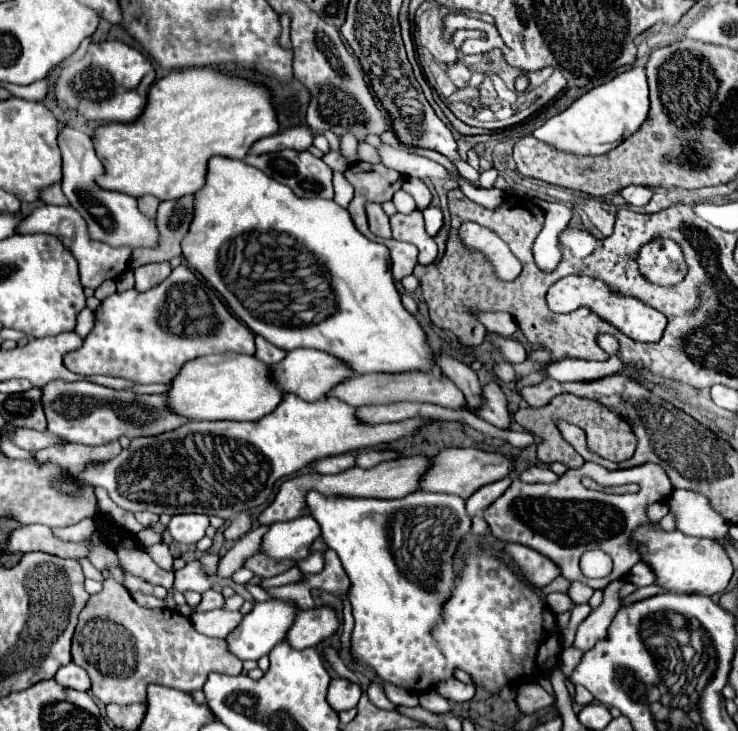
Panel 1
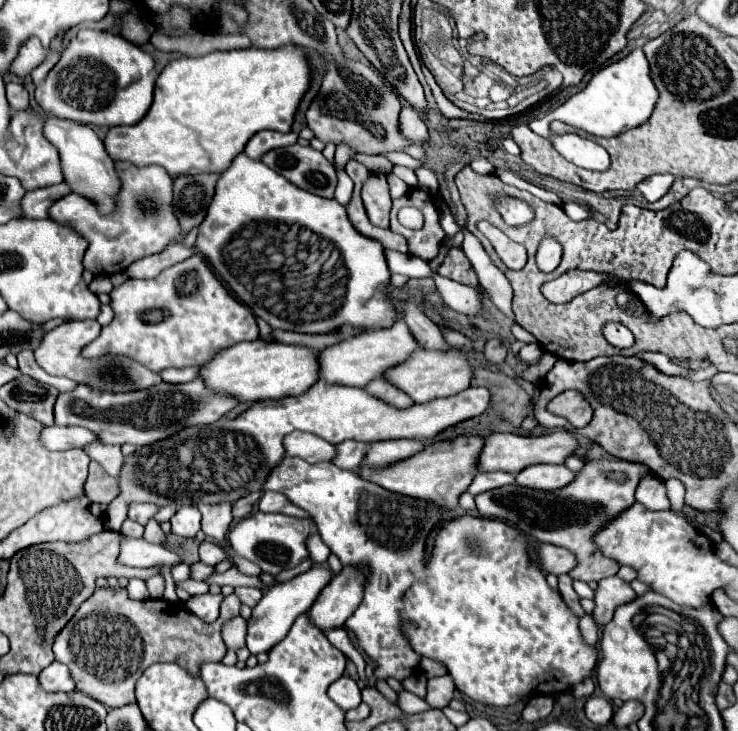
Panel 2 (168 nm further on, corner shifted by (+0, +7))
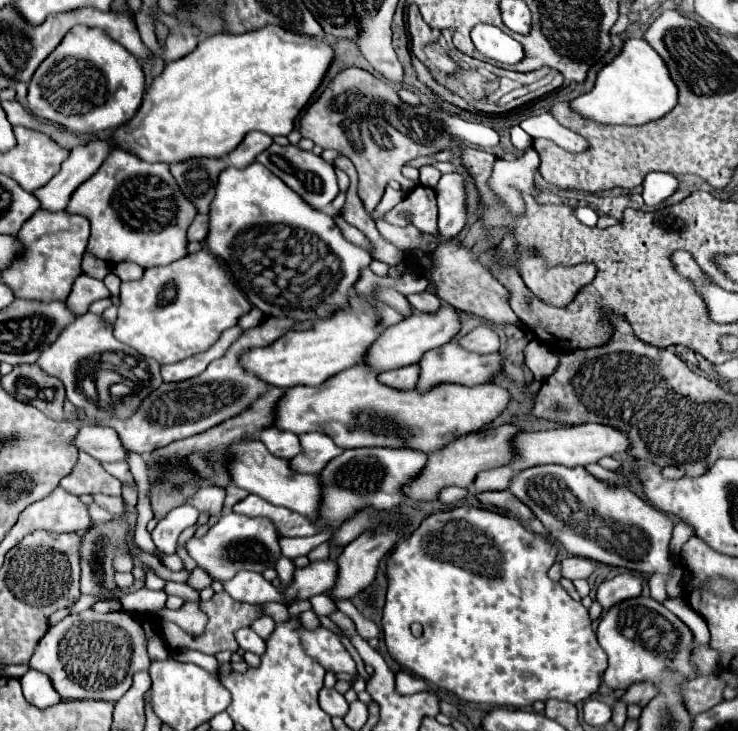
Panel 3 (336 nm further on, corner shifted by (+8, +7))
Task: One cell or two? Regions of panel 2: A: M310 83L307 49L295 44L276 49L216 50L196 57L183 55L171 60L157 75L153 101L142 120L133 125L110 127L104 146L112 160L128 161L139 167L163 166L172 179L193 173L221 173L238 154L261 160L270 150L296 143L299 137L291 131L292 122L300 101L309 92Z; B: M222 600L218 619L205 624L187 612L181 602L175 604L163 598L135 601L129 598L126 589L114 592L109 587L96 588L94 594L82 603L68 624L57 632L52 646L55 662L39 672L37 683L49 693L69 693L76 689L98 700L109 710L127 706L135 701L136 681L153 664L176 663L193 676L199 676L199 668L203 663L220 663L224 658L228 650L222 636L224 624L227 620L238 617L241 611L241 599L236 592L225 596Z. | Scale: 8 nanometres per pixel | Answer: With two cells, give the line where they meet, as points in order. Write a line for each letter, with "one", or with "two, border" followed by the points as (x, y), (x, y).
A: two, border (290, 131), (262, 129), (245, 144), (243, 152)
B: two, border (55, 661), (59, 661), (68, 669), (75, 688)

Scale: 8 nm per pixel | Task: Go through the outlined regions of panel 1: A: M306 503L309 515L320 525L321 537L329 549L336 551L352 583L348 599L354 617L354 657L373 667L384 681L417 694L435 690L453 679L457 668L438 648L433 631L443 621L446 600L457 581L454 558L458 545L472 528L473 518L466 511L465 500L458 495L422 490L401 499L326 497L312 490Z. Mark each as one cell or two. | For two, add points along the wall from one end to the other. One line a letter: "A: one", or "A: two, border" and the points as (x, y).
A: one

